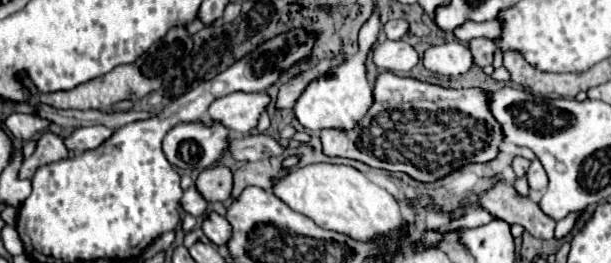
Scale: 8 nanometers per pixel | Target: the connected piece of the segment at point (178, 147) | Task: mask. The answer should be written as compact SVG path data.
M203 121L181 123L165 135L163 153L167 161L179 169L203 171L223 157L227 139L231 139L231 129L223 127L219 121L211 125Z

